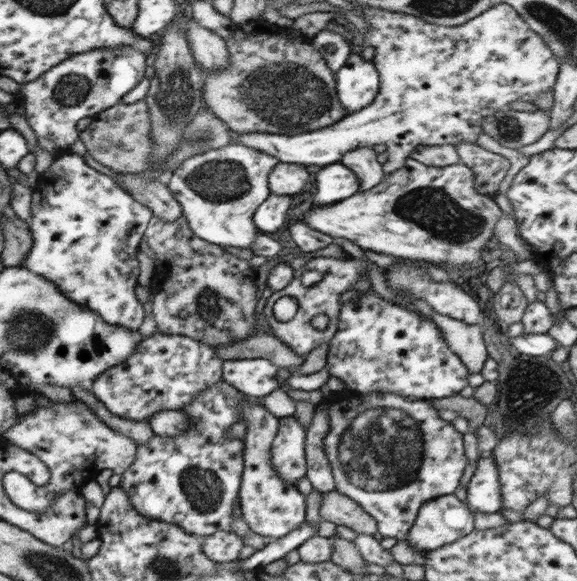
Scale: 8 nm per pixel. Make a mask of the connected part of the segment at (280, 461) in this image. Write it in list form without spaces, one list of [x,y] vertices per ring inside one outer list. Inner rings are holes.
[[[294,416],[282,417],[276,439],[272,441],[272,466],[288,484],[296,485],[307,476],[305,433],[304,426]]]

